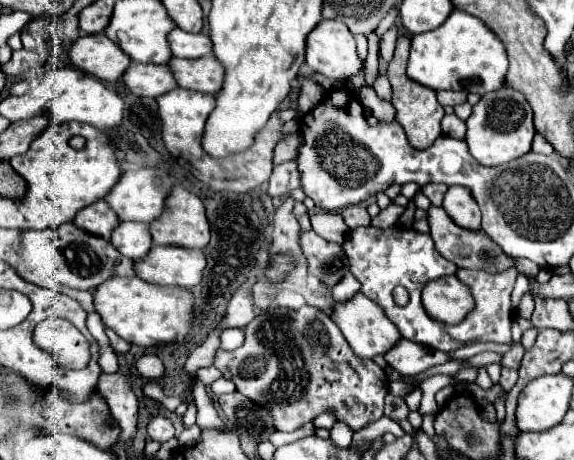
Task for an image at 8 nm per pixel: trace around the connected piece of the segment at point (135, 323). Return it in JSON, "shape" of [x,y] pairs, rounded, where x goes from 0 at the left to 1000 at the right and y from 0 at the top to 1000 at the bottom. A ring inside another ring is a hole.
{"shape":[[[239,602],[190,607],[162,637],[166,676],[176,685],[183,711],[232,750],[267,754],[308,741],[329,724],[336,641],[319,624],[280,624],[253,615]]]}

